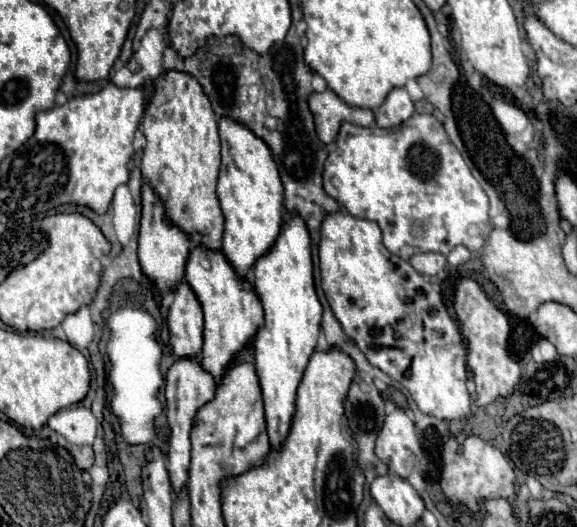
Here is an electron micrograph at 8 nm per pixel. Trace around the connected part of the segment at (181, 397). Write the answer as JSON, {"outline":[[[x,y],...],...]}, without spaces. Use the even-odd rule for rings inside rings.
{"outline":[[[180,358],[174,362],[174,366],[166,374],[166,416],[170,426],[170,450],[168,450],[168,474],[174,488],[174,494],[178,494],[186,482],[188,482],[188,468],[190,468],[190,432],[196,424],[196,412],[200,406],[208,404],[214,398],[216,382],[214,378],[200,366],[198,360],[192,358]]]}

